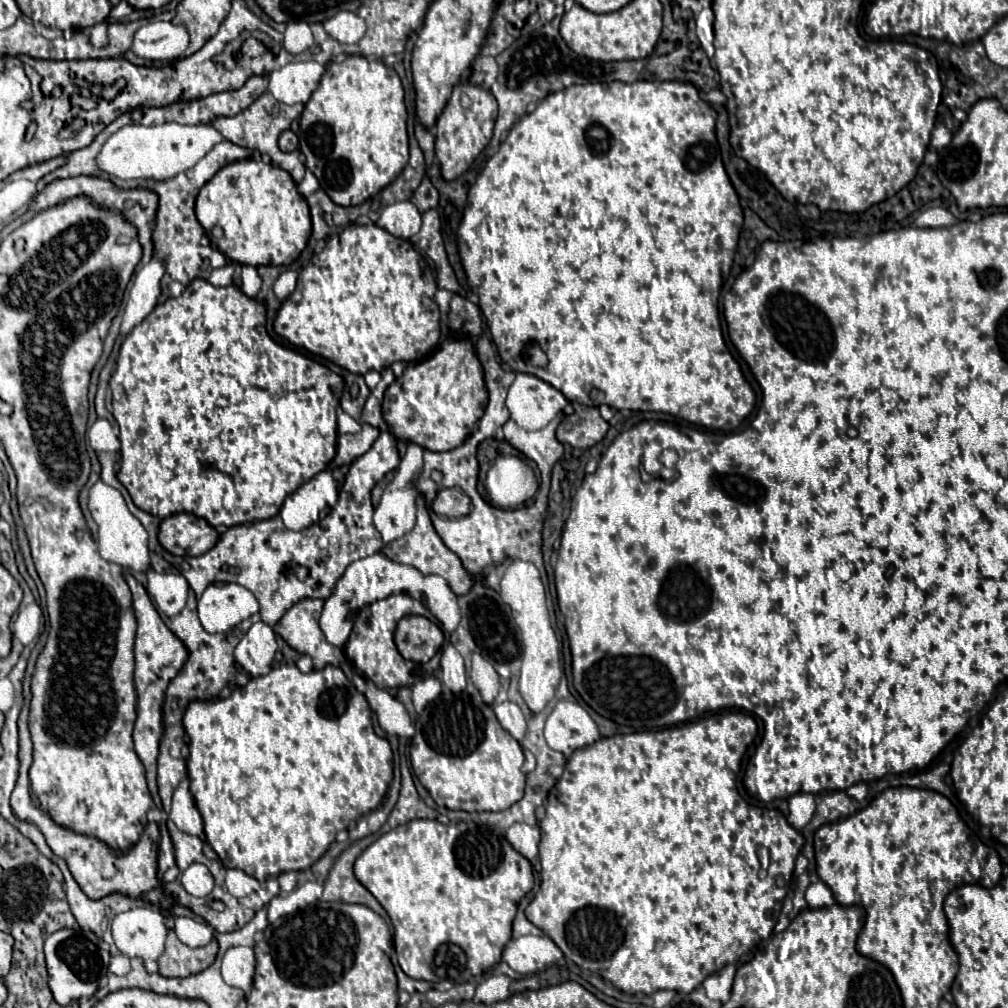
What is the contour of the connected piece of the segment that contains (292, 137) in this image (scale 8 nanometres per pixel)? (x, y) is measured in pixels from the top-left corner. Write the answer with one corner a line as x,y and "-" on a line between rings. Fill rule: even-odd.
284,130
284,132
280,134
280,138
278,138
278,144
280,144
280,150
292,152
292,150
296,150
296,146
298,146
298,138
296,138
296,134
294,134
292,130

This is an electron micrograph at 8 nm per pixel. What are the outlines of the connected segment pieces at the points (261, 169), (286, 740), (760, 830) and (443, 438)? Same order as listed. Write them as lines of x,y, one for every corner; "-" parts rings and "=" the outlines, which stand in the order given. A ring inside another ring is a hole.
238,160
224,166
196,196
196,218
210,236
210,242
224,252
224,256
238,264
250,266
288,266
292,264
298,254
304,250
310,232
310,210
306,200
298,194
294,180
288,172
274,164
254,162
254,160
=
278,666
272,668
268,674
252,678
246,686
236,688
228,698
216,698
216,700
196,700
190,702
184,714
184,728
188,734
188,778
190,778
190,792
196,800
196,806
204,820
204,834
206,842
212,846
212,850
218,854
224,868
240,868
246,874
254,876
256,880
264,880
270,876
278,876
282,872
294,870
302,872
310,868
334,842
336,834
340,830
346,830
346,826
352,820
358,820
360,816
376,810
376,806
386,796
390,784
392,784
392,750
386,738
378,736
372,726
372,708
368,708
368,700
364,694
360,694
354,684
344,676
344,672
336,666
326,666
324,670
312,670
308,674
300,672
298,666
=
727,711
714,714
682,726
671,726
638,734
618,734
610,738
600,738
592,746
576,750
568,760
564,774
558,778
554,788
546,798
546,818
540,822
540,864
542,864
542,884
534,900
526,908
526,918
538,926
554,944
580,968
586,968
604,980
610,980
616,988
630,994
654,994
658,990
692,992
706,976
718,972
726,964
736,964
738,958
750,952
764,934
772,934
776,920
780,916
786,894
790,892
790,882
794,878
794,862
804,846
804,838
794,830
780,810
752,808
736,790
734,774
740,770
740,760
748,744
756,736
756,722
744,712
-
756,846
766,846
770,850
770,864
766,876
760,878
760,864
756,856
=
442,340
432,356
420,362
410,362
402,376
398,376
386,390
382,402
382,414
396,438
406,442
416,442
418,446
432,452
446,452
460,446
470,432
476,428
480,416
484,414
484,404
488,404
488,392
484,388
484,372
480,360
474,352
470,340

